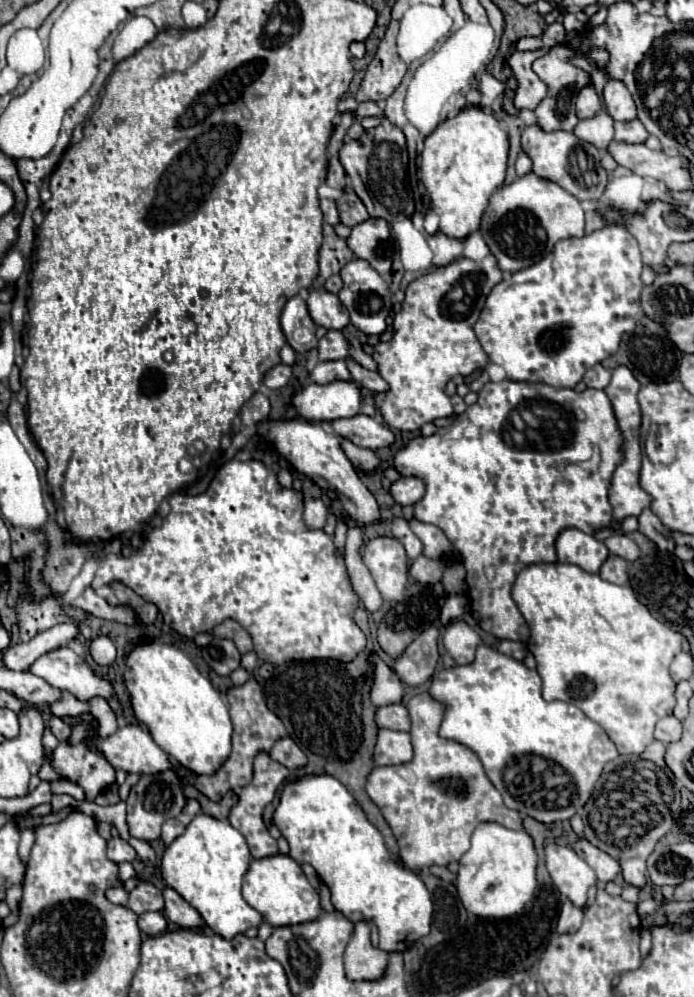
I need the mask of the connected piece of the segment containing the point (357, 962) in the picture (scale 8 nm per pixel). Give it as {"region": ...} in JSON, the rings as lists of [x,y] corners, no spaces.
{"region":[[[356,922],[354,936],[344,950],[344,970],[350,980],[378,980],[386,974],[386,966],[390,964],[390,954],[374,948],[370,942],[370,926],[368,922]]]}

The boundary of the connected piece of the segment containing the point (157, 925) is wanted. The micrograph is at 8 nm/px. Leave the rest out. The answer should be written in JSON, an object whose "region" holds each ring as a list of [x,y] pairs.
{"region":[[[146,912],[146,914],[138,916],[138,926],[148,936],[156,936],[156,934],[166,932],[168,922],[166,922],[166,916],[162,912]]]}

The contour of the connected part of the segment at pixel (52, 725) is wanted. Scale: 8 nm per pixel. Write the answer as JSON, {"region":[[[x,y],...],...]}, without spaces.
{"region":[[[52,716],[52,718],[48,720],[48,728],[52,730],[52,734],[54,734],[58,740],[66,740],[66,738],[70,736],[70,726],[64,724],[58,716]]]}

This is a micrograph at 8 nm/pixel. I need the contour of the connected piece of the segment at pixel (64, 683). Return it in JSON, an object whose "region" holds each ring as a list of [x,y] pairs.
{"region":[[[58,648],[58,650],[52,650],[52,652],[40,656],[40,658],[34,662],[34,666],[30,668],[30,672],[32,672],[34,676],[44,678],[44,680],[46,680],[50,686],[54,686],[54,688],[68,690],[68,692],[74,694],[80,702],[90,702],[90,700],[94,700],[94,698],[104,698],[104,700],[110,704],[110,708],[114,710],[114,714],[116,714],[116,716],[122,716],[122,706],[120,706],[120,700],[118,700],[118,696],[116,696],[116,692],[114,692],[112,682],[110,682],[108,678],[100,676],[98,672],[94,672],[72,648]]]}

